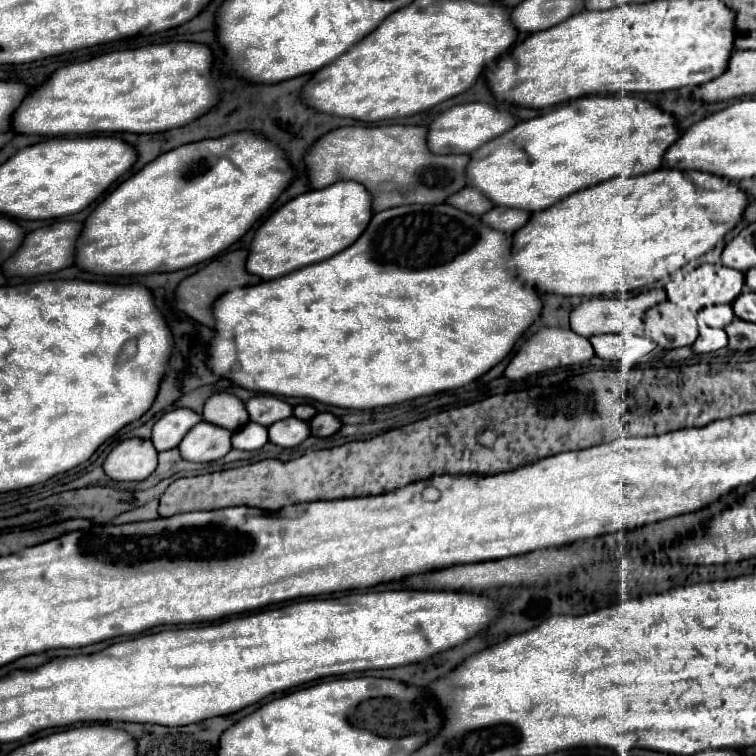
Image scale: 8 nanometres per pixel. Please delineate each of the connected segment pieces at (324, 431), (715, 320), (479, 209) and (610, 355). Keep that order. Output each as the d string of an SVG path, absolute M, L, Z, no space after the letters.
M328 412L324 414L316 414L310 422L310 434L312 436L318 436L318 438L328 438L332 434L336 434L340 430L340 420Z
M708 306L698 312L698 320L712 326L712 328L724 328L728 322L734 320L732 306Z
M462 188L460 192L452 194L450 198L446 198L446 204L454 206L454 208L458 208L462 212L474 214L474 216L480 216L488 208L492 208L492 204L478 190L472 190L472 188Z
M598 334L588 338L596 356L604 360L618 360L624 352L624 340L620 334Z

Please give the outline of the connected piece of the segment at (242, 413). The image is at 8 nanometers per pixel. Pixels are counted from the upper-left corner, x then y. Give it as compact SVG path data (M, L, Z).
M212 394L202 412L204 422L210 422L214 426L226 428L226 430L238 430L248 422L248 412L244 410L244 402L240 402L232 394Z

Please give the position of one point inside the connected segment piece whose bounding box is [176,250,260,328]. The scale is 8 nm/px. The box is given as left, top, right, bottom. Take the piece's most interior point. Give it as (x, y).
(195, 294)

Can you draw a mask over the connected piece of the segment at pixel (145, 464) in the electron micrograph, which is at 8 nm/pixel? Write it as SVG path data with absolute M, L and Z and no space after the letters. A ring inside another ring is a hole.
M122 440L104 460L104 472L112 480L146 480L156 470L156 448L150 440Z

